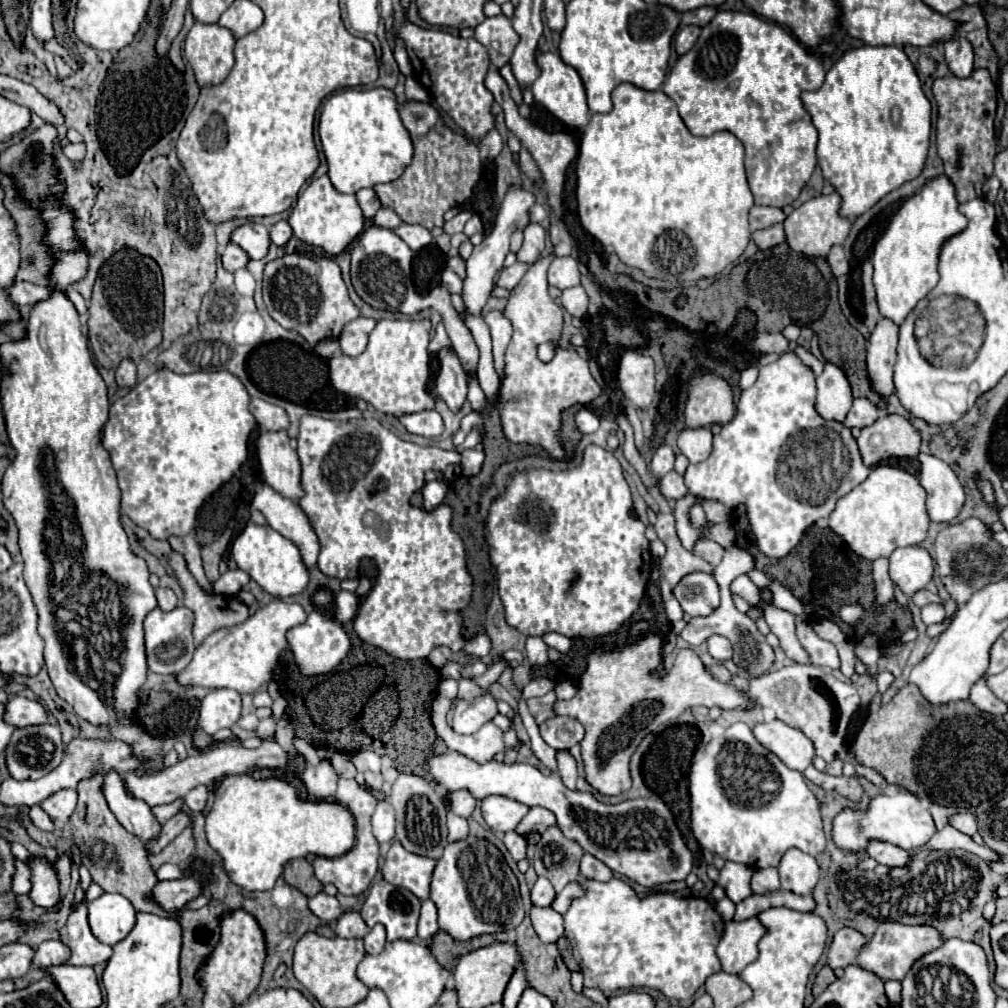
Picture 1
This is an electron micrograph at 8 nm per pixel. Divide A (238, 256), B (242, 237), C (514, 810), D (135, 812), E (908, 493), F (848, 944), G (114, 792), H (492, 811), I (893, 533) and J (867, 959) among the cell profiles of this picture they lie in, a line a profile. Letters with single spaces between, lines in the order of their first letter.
A
B
C H
D G
E I
F
J

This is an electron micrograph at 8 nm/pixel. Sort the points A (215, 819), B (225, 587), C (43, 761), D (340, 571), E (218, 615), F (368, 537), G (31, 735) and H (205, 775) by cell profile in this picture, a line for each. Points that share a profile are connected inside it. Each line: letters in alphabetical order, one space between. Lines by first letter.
A
B
C G
D F
E
H

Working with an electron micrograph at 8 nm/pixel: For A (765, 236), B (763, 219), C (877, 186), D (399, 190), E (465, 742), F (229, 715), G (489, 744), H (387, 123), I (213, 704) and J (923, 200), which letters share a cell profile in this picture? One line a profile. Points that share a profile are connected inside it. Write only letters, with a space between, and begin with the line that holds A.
A
B
C
D
E G
F I
H
J

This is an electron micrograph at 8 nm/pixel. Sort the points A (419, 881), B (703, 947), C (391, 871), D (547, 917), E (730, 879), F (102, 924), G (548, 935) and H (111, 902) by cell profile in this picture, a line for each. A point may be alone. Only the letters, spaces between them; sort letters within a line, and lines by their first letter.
A C
B
D G
E
F H

